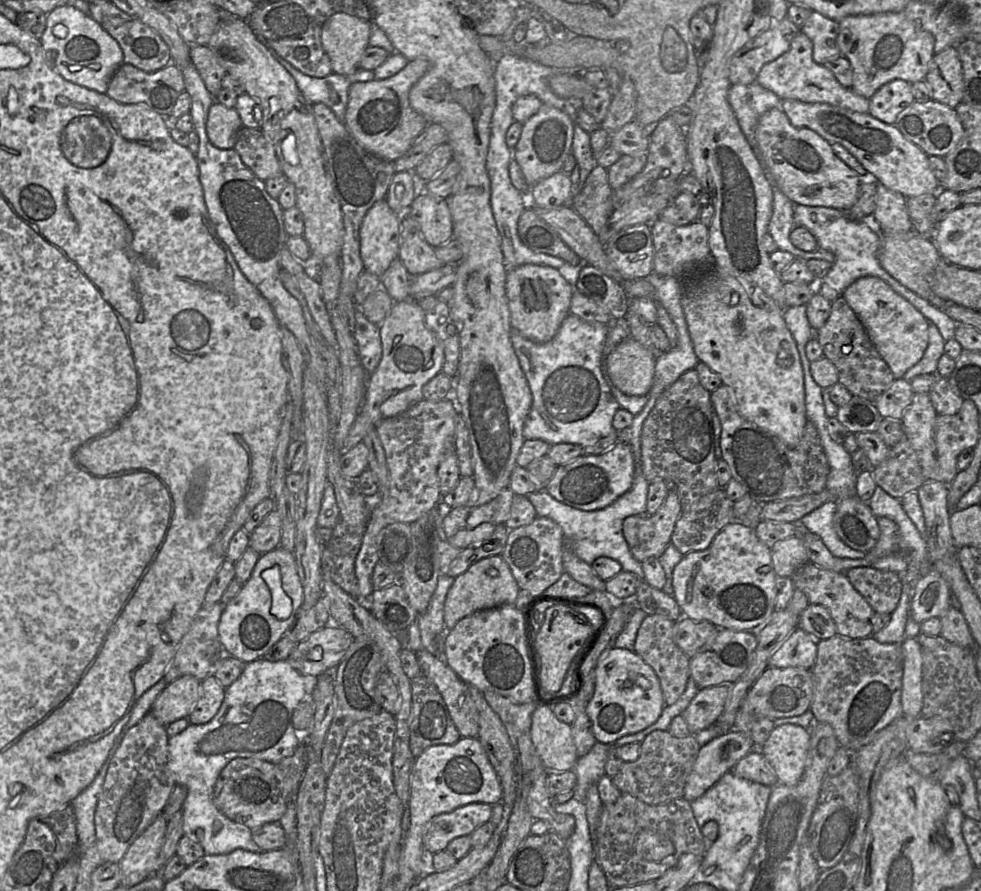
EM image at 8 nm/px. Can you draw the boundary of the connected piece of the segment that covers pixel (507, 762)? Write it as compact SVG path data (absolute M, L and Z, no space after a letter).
M469 685L469 690L471 697L478 709L479 731L477 739L483 746L490 763L492 764L493 768L497 773L503 791L502 804L504 807L508 807L508 812L510 816L510 813L512 812L515 802L518 798L517 774L514 772L515 752L512 748L508 734L502 721L486 702L483 696L483 692L479 691L472 685Z

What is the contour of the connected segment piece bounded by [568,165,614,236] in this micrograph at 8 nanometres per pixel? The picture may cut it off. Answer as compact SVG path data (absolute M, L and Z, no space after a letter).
M596 165L568 205L598 236L614 210L613 189L608 183L607 169Z

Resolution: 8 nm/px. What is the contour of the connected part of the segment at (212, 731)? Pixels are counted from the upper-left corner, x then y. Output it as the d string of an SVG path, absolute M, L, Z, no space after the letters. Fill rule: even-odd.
M259 658L246 663L239 678L225 689L225 698L214 718L205 724L189 724L177 735L169 737L169 769L177 785L187 788L187 796L182 806L184 835L201 844L207 855L229 854L236 849L250 852L264 852L252 838L252 830L234 822L222 814L214 805L213 791L215 783L224 767L235 758L256 758L273 764L292 756L303 742L302 735L292 724L292 715L298 703L311 694L311 684L304 675L293 668L288 660L269 661ZM203 830L203 837L198 838L196 831Z

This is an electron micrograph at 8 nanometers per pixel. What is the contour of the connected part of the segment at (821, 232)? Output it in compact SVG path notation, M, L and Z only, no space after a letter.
M795 204L794 206L795 226L808 229L817 241L819 249L827 250L834 254L834 262L822 281L837 290L839 296L854 281L865 276L875 276L892 287L892 289L908 300L923 316L933 322L939 329L945 341L955 337L957 323L944 311L917 294L903 286L899 281L892 277L878 260L881 239L880 233L870 221L853 220L846 215L846 212L822 206L805 206Z

